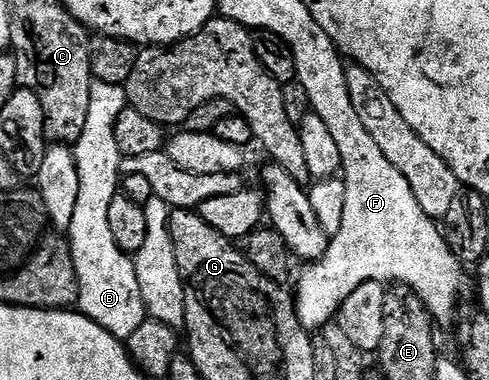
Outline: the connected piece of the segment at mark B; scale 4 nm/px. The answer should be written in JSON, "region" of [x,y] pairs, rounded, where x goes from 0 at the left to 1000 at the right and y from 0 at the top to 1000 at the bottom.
{"region":[[[190,213],[184,232],[184,295],[176,295],[176,337],[168,358],[151,379],[155,429],[160,432],[160,537],[151,545],[151,579],[143,579],[143,600],[135,608],[141,647],[147,650],[147,682],[164,750],[160,787],[162,824],[174,826],[192,853],[207,858],[225,884],[260,895],[303,834],[303,816],[290,789],[290,768],[282,758],[276,687],[233,642],[233,611],[225,611],[225,526],[241,508],[237,489],[249,471],[249,408],[237,366],[241,305],[262,276],[262,255],[252,226]]]}

